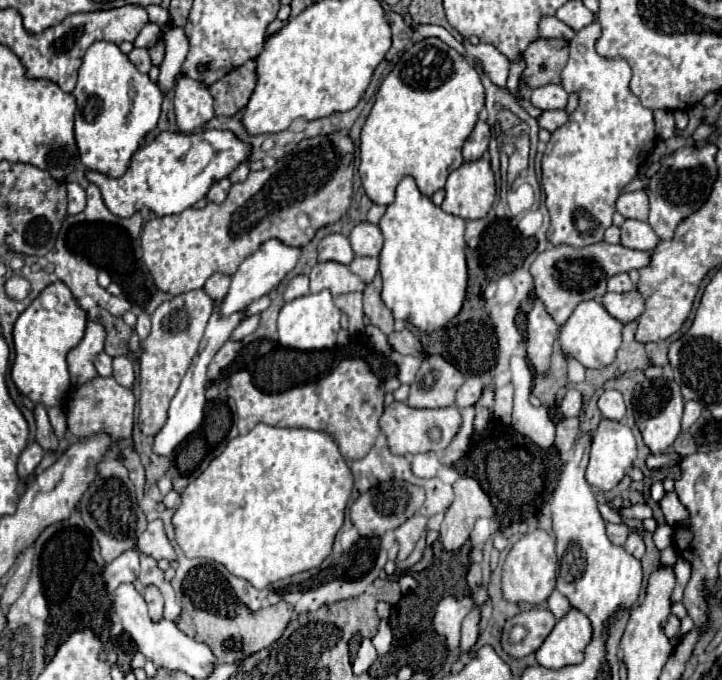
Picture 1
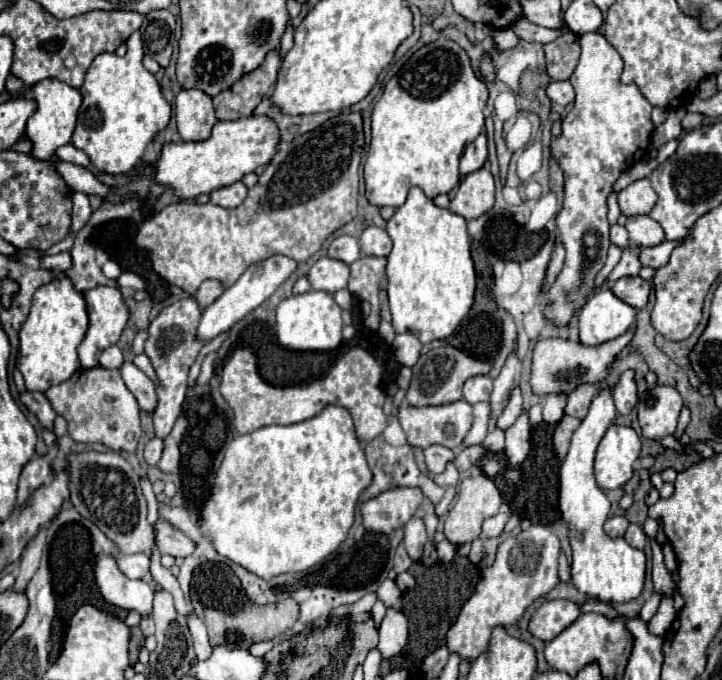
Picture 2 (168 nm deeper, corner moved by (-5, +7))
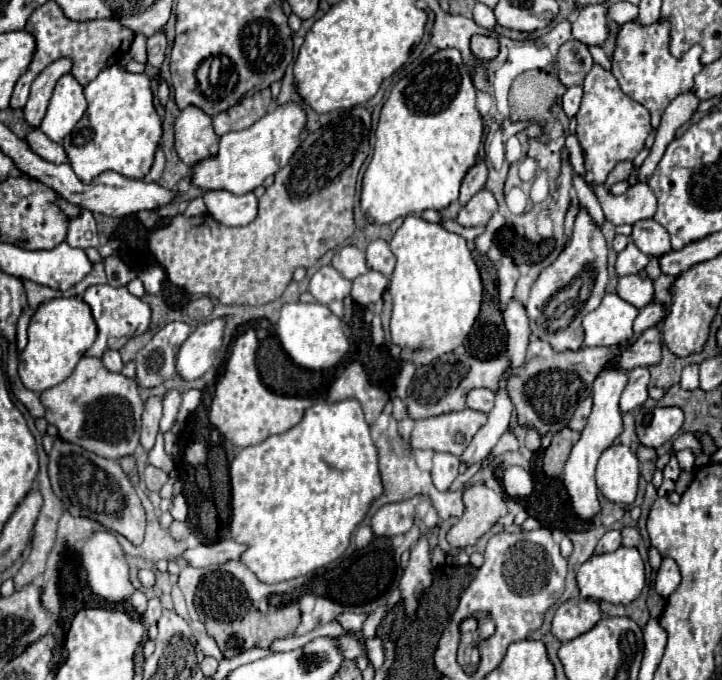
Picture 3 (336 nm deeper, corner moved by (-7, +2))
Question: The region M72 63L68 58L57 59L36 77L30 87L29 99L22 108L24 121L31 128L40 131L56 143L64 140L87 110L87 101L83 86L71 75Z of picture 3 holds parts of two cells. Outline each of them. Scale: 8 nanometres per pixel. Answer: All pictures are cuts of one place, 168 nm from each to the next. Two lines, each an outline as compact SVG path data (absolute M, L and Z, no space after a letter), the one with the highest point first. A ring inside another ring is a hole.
M68 58L57 59L36 77L30 87L29 99L22 108L24 121L31 128L39 128L46 116L54 86L62 75L71 72L72 63Z
M71 72L62 75L50 99L46 116L39 125L40 131L56 143L64 140L87 110L83 86L76 81Z

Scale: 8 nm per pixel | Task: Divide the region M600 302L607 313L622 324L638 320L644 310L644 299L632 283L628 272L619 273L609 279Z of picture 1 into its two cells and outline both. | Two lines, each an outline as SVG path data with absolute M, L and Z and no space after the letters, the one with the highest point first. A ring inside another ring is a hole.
M628 272L619 273L607 282L606 292L614 293L627 293L635 288L634 283L632 283Z
M637 288L627 293L605 292L600 302L607 313L622 324L638 320L644 310L644 299Z

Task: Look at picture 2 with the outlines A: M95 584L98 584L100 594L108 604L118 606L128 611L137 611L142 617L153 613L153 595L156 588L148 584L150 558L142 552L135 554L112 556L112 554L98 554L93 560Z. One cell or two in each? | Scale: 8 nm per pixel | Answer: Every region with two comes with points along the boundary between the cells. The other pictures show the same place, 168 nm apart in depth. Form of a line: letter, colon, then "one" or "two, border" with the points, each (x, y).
A: two, border (117, 558), (118, 567), (126, 575), (131, 578), (142, 578), (145, 580)

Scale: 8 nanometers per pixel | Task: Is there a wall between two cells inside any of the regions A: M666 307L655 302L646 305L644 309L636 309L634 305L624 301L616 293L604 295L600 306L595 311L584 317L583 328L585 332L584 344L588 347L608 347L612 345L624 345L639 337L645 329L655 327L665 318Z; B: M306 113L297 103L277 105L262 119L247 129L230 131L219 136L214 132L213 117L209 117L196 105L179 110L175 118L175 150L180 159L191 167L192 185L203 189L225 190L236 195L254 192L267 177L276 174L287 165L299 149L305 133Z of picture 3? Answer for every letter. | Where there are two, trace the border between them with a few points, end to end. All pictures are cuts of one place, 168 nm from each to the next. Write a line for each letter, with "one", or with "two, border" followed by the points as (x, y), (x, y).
A: two, border (639, 310), (633, 321), (632, 333), (627, 342)
B: two, border (220, 136), (216, 152), (200, 158), (191, 168)

